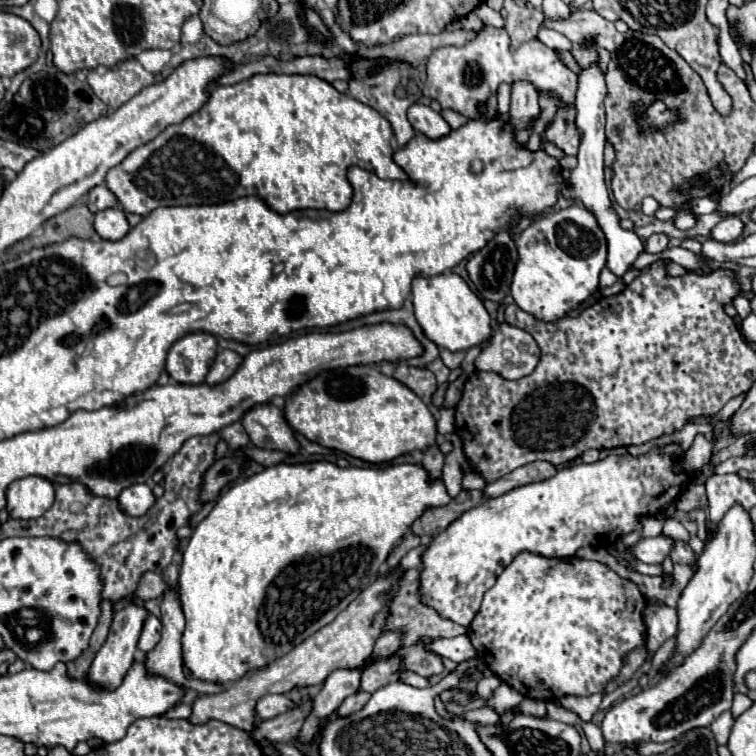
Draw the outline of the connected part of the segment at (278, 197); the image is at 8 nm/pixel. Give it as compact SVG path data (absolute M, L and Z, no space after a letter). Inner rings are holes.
M268 73L268 75L254 75L246 81L240 81L236 85L216 85L210 93L210 99L204 107L200 107L196 113L192 113L190 117L186 117L182 123L176 125L168 125L156 139L152 139L146 145L140 145L138 149L134 149L120 165L112 167L106 175L106 185L108 189L118 197L118 203L124 207L126 213L136 213L136 215L148 215L150 211L154 211L156 207L168 207L168 205L214 205L214 203L226 203L226 201L234 201L238 197L246 197L246 195L256 195L262 197L270 209L274 209L276 213L290 213L296 209L330 209L330 211L344 211L350 205L352 199L352 187L346 179L346 169L352 165L360 165L366 171L376 173L382 179L406 179L406 173L392 161L392 127L390 123L372 107L364 105L362 101L346 95L346 93L338 93L332 83L328 81L320 81L320 77L308 77L308 75L276 75L276 73Z

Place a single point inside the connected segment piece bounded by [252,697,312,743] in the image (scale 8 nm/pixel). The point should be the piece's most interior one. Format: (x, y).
(284, 728)

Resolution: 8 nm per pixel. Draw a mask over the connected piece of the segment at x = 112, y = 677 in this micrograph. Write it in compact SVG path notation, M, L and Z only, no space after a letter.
M130 603L128 607L116 611L114 621L110 625L110 633L106 637L106 643L96 653L96 657L92 661L92 667L88 671L88 679L90 681L98 683L104 689L116 689L122 683L124 675L128 673L128 669L134 663L136 643L138 643L138 637L140 637L140 631L142 631L142 625L144 625L146 617L148 617L148 611L142 605L136 605L136 603Z

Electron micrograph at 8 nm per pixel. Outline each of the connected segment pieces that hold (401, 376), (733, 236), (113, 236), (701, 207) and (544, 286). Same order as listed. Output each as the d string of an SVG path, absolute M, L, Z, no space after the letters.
M396 365L394 379L404 383L408 389L412 389L418 397L430 397L436 391L436 377L426 367L414 367L414 365Z
M726 217L710 231L710 237L720 243L732 243L742 235L742 227L744 225L738 217Z
M110 207L110 209L104 209L104 211L96 213L94 229L96 229L96 233L102 239L118 241L118 239L122 239L130 231L130 225L128 225L126 213L122 209Z
M704 197L704 199L698 199L698 201L692 201L692 211L696 211L698 215L704 215L704 213L712 213L716 209L716 201L710 197Z
M570 205L532 221L516 239L516 249L518 263L510 293L520 309L542 321L556 321L588 299L598 289L598 275L606 267L606 237L596 217L582 205Z

